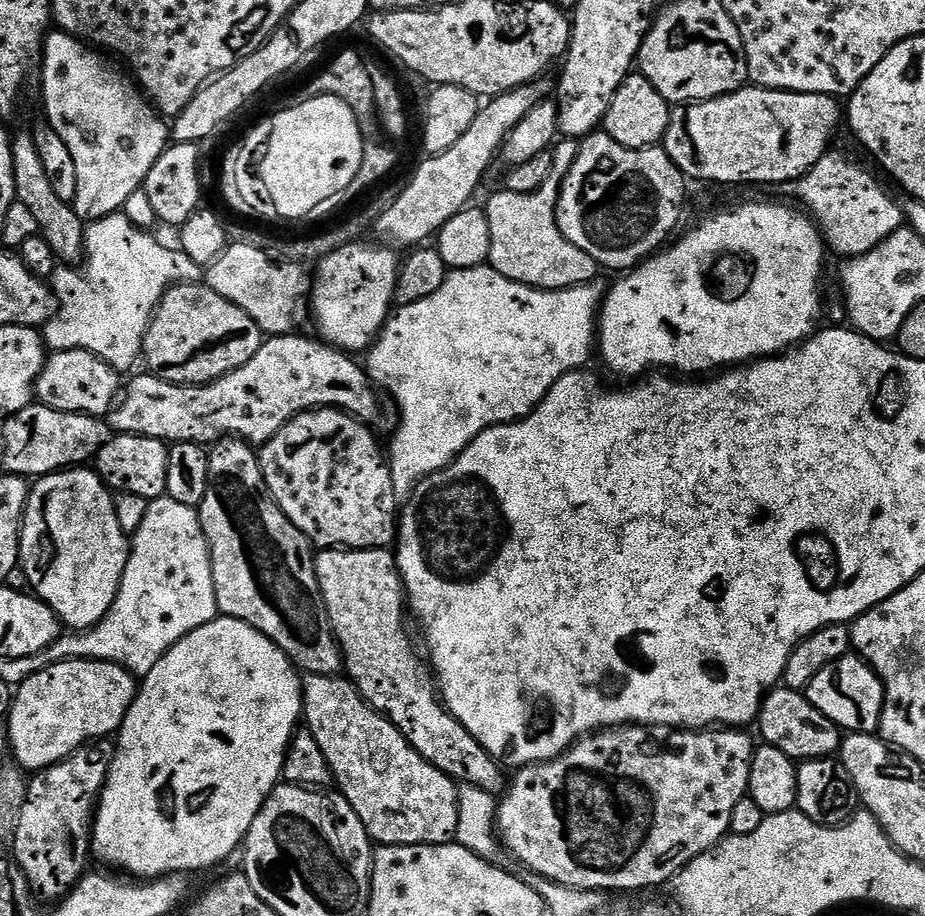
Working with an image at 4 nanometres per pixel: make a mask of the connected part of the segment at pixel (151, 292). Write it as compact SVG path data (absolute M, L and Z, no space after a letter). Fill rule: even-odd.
M123 214L102 217L85 227L84 277L70 266L57 267L50 277L56 309L44 325L42 335L51 351L65 352L71 348L81 348L117 370L128 368L135 360L141 359L146 330L160 299L173 284L198 284L202 280L201 265L195 264L185 252L176 250L172 253L152 235L151 231L134 226L134 222Z

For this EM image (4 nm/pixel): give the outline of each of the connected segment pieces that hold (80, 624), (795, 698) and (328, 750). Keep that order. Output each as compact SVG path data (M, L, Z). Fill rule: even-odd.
M77 466L39 477L31 485L24 522L20 526L19 567L22 572L24 568L27 587L54 610L61 625L68 630L87 630L106 618L120 589L130 551L129 537L125 536L122 526L118 526L118 514L114 514L113 493L95 471L88 470Z
M778 686L764 697L758 717L759 728L765 743L797 762L833 757L839 751L842 739L841 729L814 707L807 695L788 686Z
M305 675L302 687L303 723L322 746L335 783L340 783L340 795L362 818L373 841L377 845L449 843L458 826L457 781L415 752L403 734L360 697L351 680L339 675Z

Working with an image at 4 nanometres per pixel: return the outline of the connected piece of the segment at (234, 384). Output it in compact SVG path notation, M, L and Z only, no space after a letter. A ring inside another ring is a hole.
M300 335L267 337L258 354L254 354L254 358L246 362L246 366L213 380L211 384L185 386L159 380L151 374L136 376L129 384L127 381L123 385L122 395L108 413L106 423L116 434L145 436L163 440L169 445L201 446L211 446L216 441L223 440L225 436L235 436L247 440L253 446L263 446L270 438L274 438L274 434L278 434L278 430L282 430L282 426L286 426L303 412L312 411L313 408L339 408L341 412L348 412L369 426L375 426L377 429L386 427L388 420L380 409L380 400L376 397L377 389L367 371L361 365L359 368L349 353L333 348L331 344L323 343L319 339L307 340Z

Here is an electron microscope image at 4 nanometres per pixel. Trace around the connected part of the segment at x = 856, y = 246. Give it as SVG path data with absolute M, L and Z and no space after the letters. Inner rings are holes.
M830 150L820 158L806 175L793 181L788 190L812 215L829 249L843 258L856 258L903 227L906 217L901 203L897 203L866 169L836 151Z

